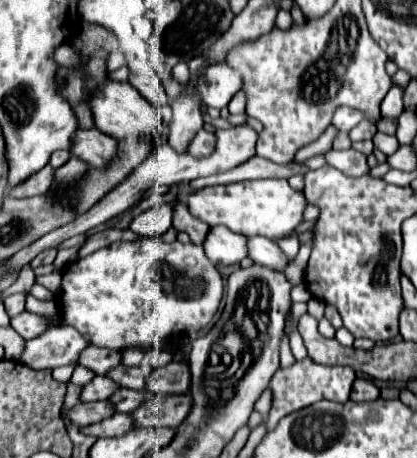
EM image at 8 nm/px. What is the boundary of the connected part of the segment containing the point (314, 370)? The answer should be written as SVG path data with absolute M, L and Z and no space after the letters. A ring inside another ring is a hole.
M305 358L301 362L295 362L291 368L283 370L279 368L275 376L271 378L271 388L273 388L273 406L267 418L267 430L273 430L277 422L305 406L311 406L319 400L331 400L331 402L347 402L351 394L351 386L355 380L355 372L347 366L321 366L315 364L311 358Z

